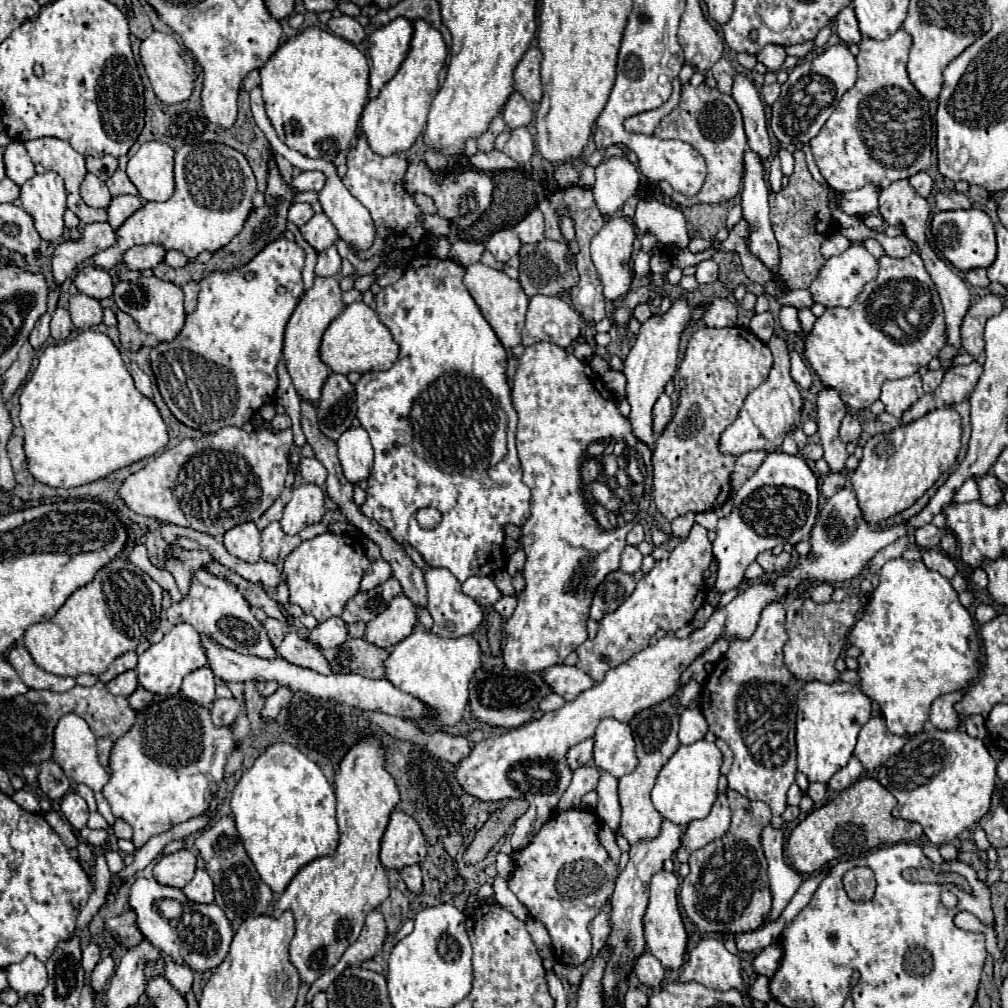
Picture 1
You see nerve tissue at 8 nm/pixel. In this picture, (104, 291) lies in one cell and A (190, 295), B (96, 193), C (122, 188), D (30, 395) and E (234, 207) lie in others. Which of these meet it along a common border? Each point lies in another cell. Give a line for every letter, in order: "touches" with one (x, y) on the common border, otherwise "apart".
A: apart
B: apart
C: apart
D: apart
E: touches (102, 268)

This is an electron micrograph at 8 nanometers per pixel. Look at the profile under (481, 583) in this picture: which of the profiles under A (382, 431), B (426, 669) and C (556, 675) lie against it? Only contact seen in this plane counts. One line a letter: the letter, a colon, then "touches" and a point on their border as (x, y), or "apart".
A: touches (475, 575)
B: apart
C: apart

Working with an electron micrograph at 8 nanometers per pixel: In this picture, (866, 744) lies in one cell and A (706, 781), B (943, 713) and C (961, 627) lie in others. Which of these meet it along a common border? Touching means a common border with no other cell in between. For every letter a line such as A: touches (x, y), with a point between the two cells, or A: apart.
A: apart
B: apart
C: touches (889, 730)

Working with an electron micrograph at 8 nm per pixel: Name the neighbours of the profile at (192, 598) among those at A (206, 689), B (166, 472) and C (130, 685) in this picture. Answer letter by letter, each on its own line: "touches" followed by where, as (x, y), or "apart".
A: apart
B: apart
C: apart

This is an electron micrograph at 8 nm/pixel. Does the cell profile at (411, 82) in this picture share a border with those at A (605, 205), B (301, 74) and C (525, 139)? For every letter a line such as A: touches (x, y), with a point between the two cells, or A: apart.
A: apart
B: touches (359, 117)
C: apart

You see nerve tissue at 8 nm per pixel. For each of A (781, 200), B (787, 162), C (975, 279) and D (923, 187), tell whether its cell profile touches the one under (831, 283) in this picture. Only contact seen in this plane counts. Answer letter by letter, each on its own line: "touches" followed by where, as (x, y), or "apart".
A: touches (818, 274)
B: apart
C: apart
D: apart

